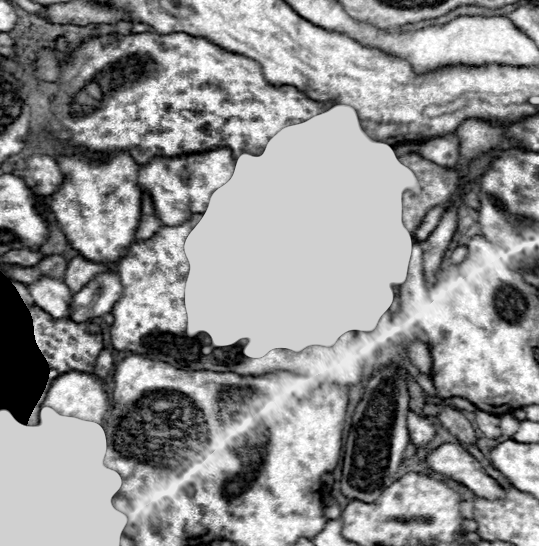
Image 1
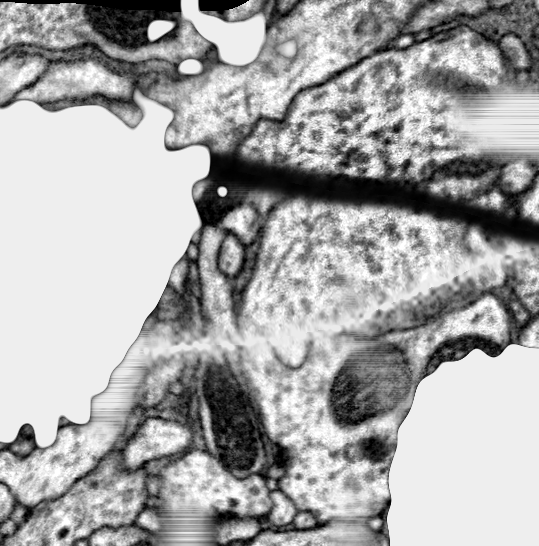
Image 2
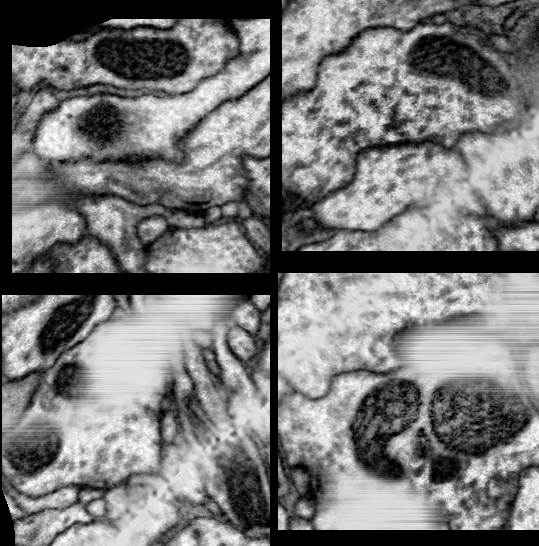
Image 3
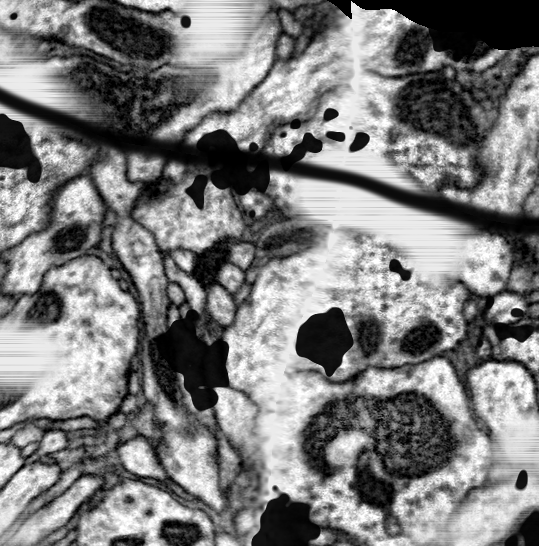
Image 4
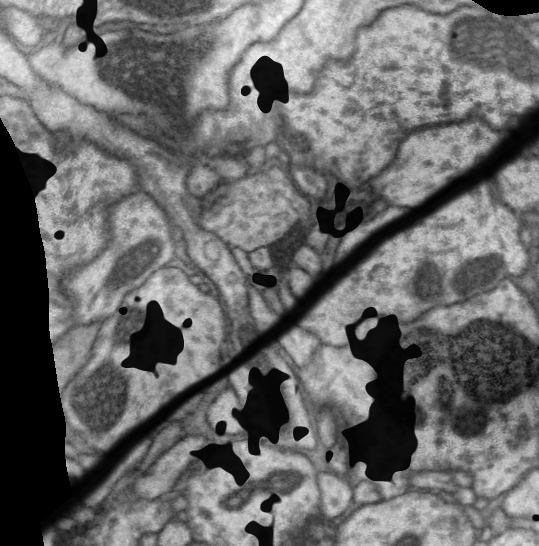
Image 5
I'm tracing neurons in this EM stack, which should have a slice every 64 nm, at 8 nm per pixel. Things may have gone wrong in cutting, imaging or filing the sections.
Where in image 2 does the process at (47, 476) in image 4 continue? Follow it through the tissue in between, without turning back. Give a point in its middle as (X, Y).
(50, 471)

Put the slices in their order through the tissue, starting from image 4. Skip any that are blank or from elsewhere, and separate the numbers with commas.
4, 5, 3, 1, 2

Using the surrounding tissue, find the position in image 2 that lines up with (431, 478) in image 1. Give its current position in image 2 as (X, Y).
(175, 452)

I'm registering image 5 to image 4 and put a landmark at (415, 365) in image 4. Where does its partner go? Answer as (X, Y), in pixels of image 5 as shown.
(480, 295)

